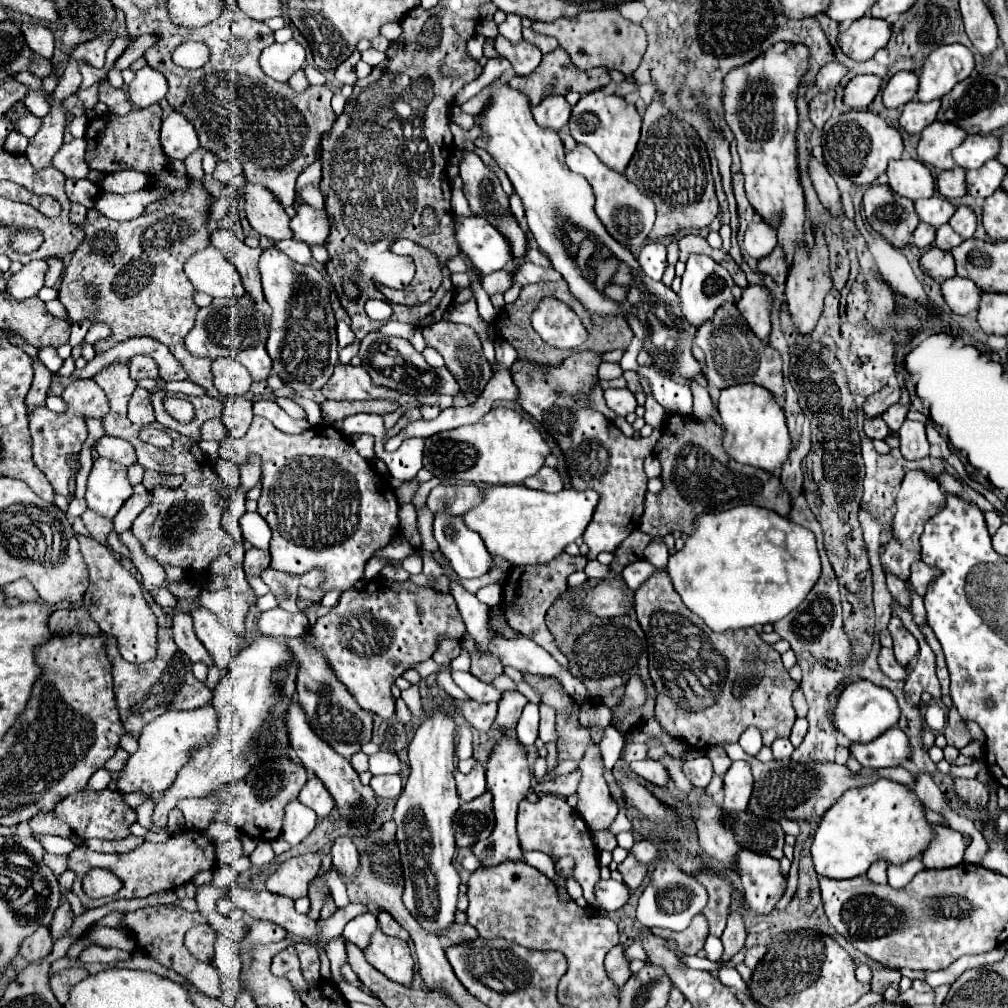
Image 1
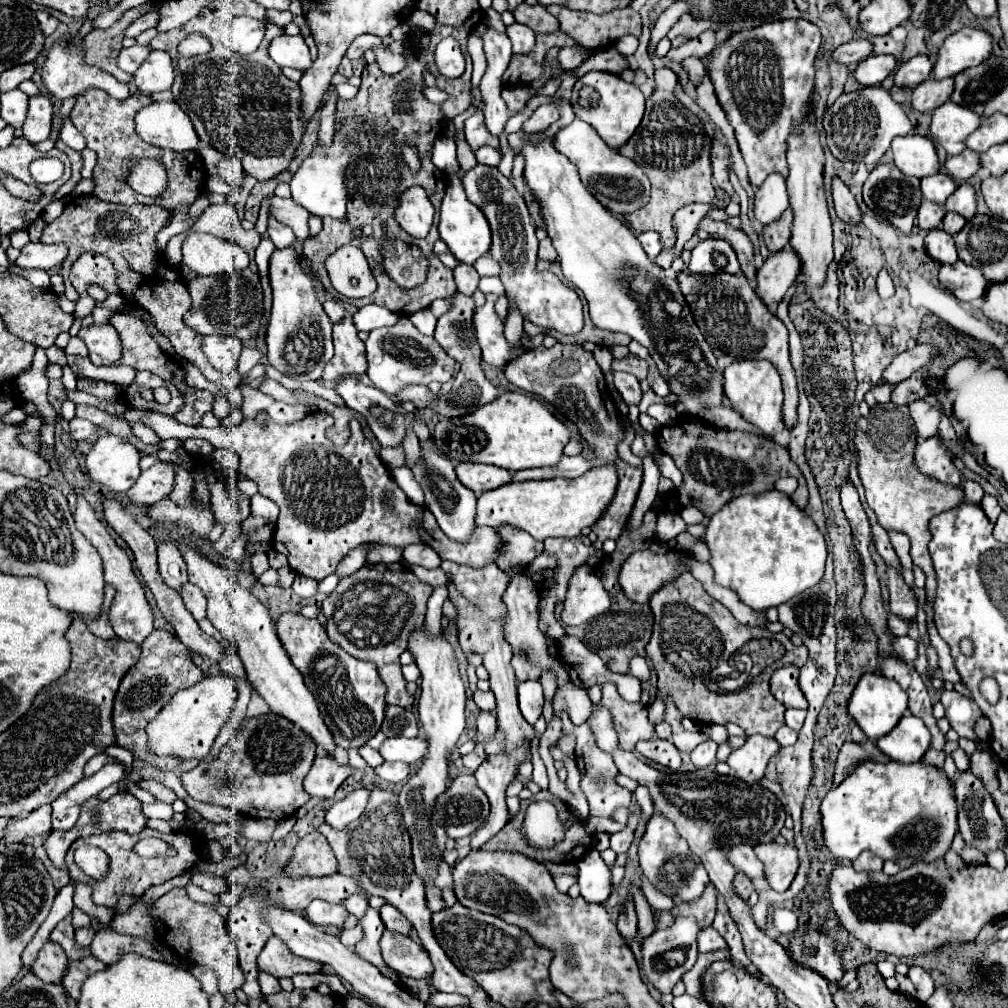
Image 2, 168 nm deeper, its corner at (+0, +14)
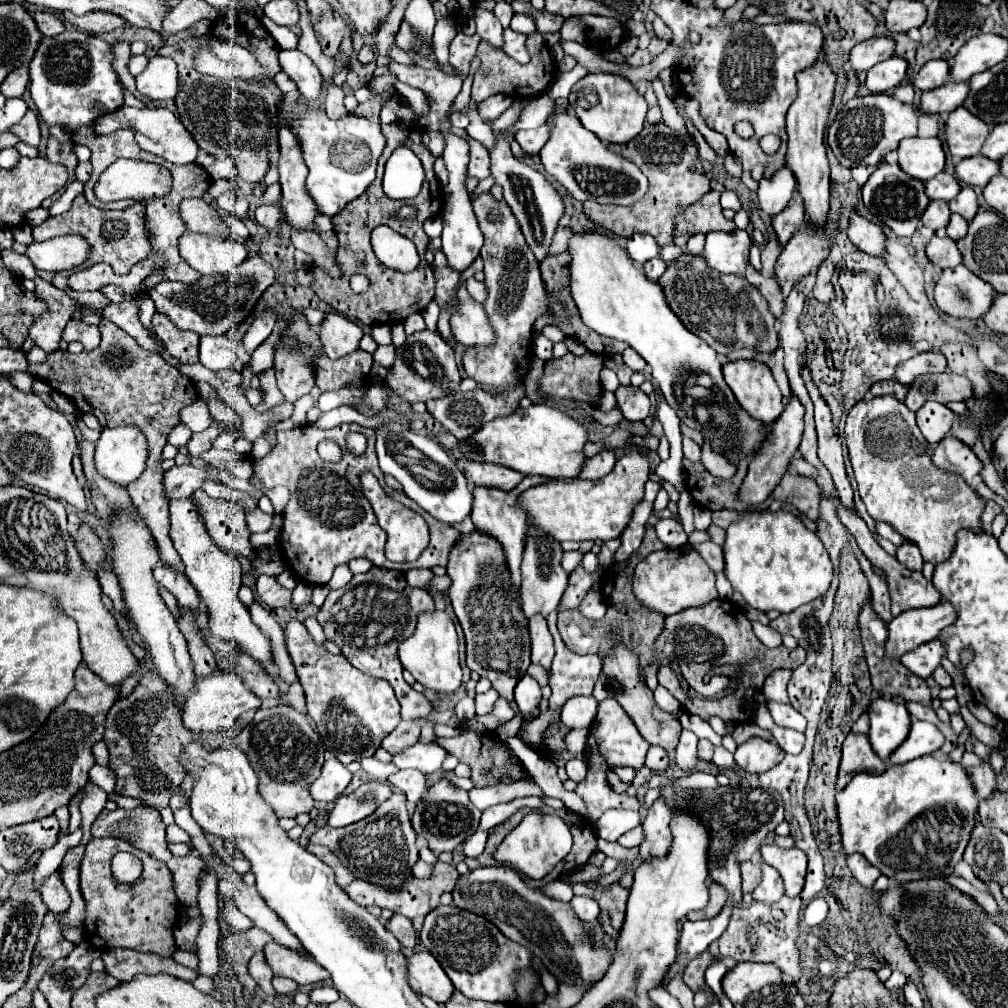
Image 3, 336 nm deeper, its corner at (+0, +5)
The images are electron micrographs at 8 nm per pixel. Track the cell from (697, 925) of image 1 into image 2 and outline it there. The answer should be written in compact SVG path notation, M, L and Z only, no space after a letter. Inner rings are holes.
M710 883L704 893L700 895L700 899L692 901L692 903L676 903L672 913L678 917L678 915L692 915L698 919L698 923L702 927L710 927L712 921L714 921L714 915L716 915L716 887Z

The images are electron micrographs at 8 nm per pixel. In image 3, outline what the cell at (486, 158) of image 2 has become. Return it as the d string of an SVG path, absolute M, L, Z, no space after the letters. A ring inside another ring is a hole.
M472 138L468 142L470 142L468 176L476 176L478 180L484 180L486 176L490 176L490 154L480 142L476 142Z

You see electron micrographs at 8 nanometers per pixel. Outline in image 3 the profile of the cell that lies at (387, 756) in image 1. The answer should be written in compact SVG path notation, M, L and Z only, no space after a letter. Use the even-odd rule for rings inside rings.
M418 742L392 756L392 764L398 768L416 768L422 774L432 774L440 770L444 758L446 758L446 750L436 742L428 742L428 744Z

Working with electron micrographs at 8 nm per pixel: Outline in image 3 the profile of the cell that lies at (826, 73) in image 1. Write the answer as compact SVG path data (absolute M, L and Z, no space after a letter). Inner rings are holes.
M878 36L856 44L850 52L850 66L854 70L870 70L874 64L890 58L894 54L894 40L888 36Z

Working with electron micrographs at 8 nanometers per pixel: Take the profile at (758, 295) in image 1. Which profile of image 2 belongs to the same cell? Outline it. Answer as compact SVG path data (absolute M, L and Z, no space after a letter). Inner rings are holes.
M786 247L780 253L772 253L758 269L756 293L766 305L780 303L784 293L796 281L798 275L800 275L800 257L792 253L792 247Z

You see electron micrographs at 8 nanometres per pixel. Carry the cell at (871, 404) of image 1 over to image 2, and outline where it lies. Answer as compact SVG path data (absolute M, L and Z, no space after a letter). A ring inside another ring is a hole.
M918 343L916 347L900 353L884 371L884 381L896 385L904 379L908 379L914 371L926 367L932 363L932 359L938 355L938 351L932 345Z

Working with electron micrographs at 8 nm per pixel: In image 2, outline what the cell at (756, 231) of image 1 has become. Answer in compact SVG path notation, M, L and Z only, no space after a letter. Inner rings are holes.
M772 173L764 185L756 189L754 199L754 215L762 225L768 225L776 221L784 209L788 209L788 191L786 191L786 179L778 173Z

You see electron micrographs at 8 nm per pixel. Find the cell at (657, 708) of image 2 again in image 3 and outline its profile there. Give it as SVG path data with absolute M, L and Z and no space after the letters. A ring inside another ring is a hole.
M662 686L656 688L654 700L656 700L658 708L662 708L664 712L670 712L670 714L674 714L674 716L676 716L678 710L680 710L680 702L678 702L674 696L670 696L670 692L668 692L666 688L662 688Z

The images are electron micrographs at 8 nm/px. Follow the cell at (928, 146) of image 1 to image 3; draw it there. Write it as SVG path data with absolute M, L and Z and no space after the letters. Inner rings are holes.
M956 108L944 124L944 138L954 160L976 156L988 132L990 126L974 114L968 114L966 108Z

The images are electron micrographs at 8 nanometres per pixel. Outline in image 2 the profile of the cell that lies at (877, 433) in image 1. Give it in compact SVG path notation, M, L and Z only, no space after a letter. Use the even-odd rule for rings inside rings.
M880 383L880 385L872 387L872 389L864 395L864 399L866 399L866 403L868 403L870 407L874 407L874 405L878 405L878 403L886 403L886 401L890 401L892 389L894 389L894 387L888 385L888 383Z

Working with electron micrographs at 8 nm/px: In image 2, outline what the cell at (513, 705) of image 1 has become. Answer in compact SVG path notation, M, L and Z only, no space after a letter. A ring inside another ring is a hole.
M516 653L512 657L512 667L516 671L518 681L528 681L528 679L540 677L540 669L536 669L536 665L532 665L532 661L528 661L528 657L520 657L520 653Z

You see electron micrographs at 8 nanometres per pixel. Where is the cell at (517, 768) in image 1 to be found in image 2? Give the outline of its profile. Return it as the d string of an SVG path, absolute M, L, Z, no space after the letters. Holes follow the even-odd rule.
M442 561L442 569L446 571L450 585L450 601L456 605L458 611L458 639L464 653L476 653L482 655L484 667L490 675L490 691L496 695L496 715L498 715L498 727L506 733L506 749L504 753L510 753L512 749L520 747L526 739L534 737L534 727L524 721L520 709L518 709L518 697L516 697L516 675L512 673L512 647L508 641L504 641L504 603L502 593L508 585L508 575L498 569L498 565L484 565L484 569L468 569L468 565L456 565L450 561Z

